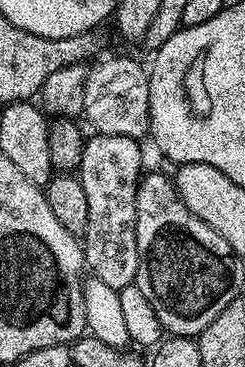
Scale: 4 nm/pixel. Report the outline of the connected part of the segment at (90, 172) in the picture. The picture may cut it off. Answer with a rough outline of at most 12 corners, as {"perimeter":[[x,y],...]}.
{"perimeter":[[92,134],[78,175],[87,271],[136,283],[140,140]]}

